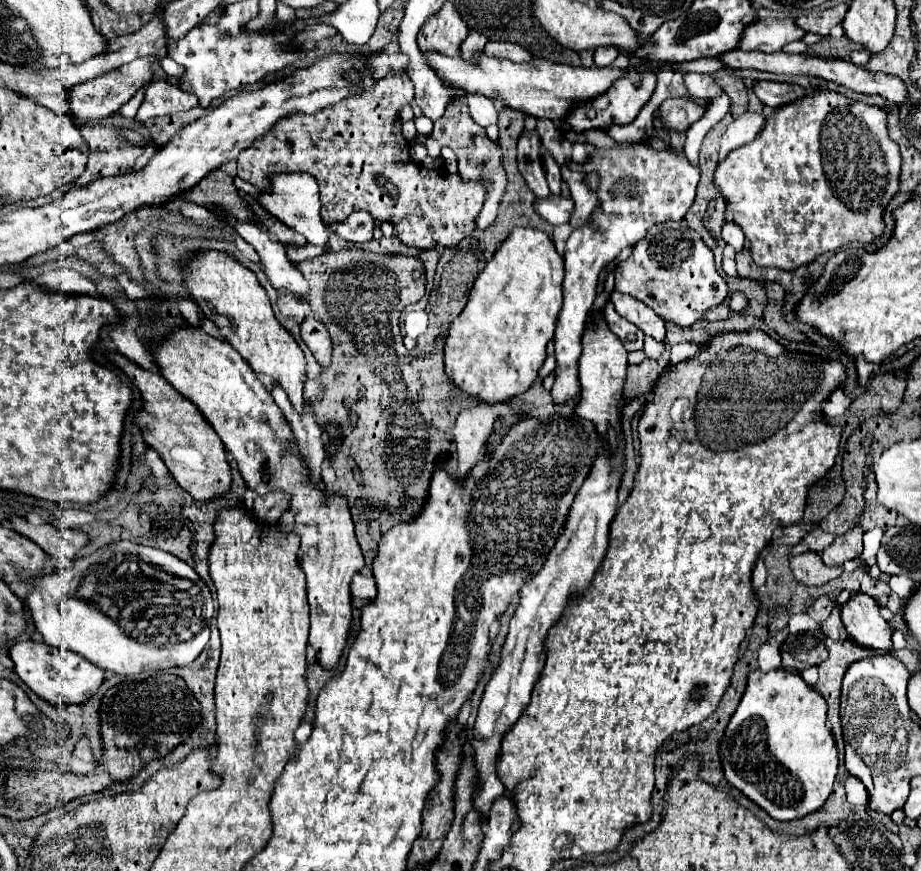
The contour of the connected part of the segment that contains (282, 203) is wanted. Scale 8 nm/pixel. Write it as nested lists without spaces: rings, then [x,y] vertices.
[[[274,174],[270,178],[272,192],[260,194],[260,204],[266,212],[270,212],[274,218],[278,218],[288,228],[300,232],[306,236],[308,244],[312,244],[318,252],[326,252],[328,242],[328,230],[320,218],[320,198],[318,198],[318,184],[314,176],[310,174]]]

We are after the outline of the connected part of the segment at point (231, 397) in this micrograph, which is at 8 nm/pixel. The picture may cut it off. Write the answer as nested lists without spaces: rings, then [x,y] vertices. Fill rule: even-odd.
[[[186,326],[184,330],[174,332],[168,342],[152,348],[152,356],[160,366],[162,376],[182,396],[192,400],[212,424],[224,442],[224,448],[234,456],[236,468],[248,488],[256,494],[284,492],[290,496],[290,506],[282,512],[278,524],[282,530],[290,530],[300,536],[298,560],[306,574],[310,604],[308,644],[316,650],[316,658],[322,668],[338,668],[352,628],[350,582],[364,566],[364,556],[354,536],[348,500],[342,494],[328,494],[310,482],[310,468],[306,466],[300,450],[296,450],[296,438],[282,410],[278,410],[272,394],[230,344],[210,338],[202,328]],[[262,462],[268,464],[268,480],[262,478]]]

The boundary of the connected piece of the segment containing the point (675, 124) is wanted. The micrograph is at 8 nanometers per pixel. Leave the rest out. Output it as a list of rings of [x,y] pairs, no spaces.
[[[670,98],[664,100],[658,110],[658,120],[664,130],[686,132],[694,122],[704,116],[706,108],[688,98]]]

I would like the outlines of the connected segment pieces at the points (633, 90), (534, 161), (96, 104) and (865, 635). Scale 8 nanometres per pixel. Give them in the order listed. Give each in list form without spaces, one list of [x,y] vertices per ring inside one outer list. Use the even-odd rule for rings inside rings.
[[[646,66],[630,68],[630,72],[626,72],[624,78],[616,80],[606,94],[594,98],[592,102],[576,106],[568,114],[568,118],[564,120],[564,130],[584,132],[584,130],[590,130],[590,128],[606,128],[606,126],[612,126],[612,124],[628,124],[636,118],[636,114],[642,110],[642,106],[650,100],[654,88],[656,88],[656,74],[654,72],[646,72]],[[636,82],[640,82],[640,86],[636,86]]]
[[[526,130],[518,142],[518,168],[524,176],[528,188],[538,196],[544,198],[550,194],[544,168],[542,168],[542,140],[538,130]]]
[[[138,58],[136,62],[122,66],[120,70],[116,68],[112,72],[102,74],[102,76],[96,76],[94,80],[86,80],[86,82],[76,84],[74,88],[70,88],[70,92],[66,92],[66,102],[68,102],[70,112],[76,118],[88,120],[88,122],[96,122],[100,118],[106,118],[108,114],[116,112],[122,104],[126,104],[142,88],[142,84],[146,80],[152,78],[152,72],[148,68],[152,62],[158,62],[158,58]]]
[[[854,592],[850,600],[842,604],[840,614],[850,640],[872,650],[886,650],[886,652],[894,650],[890,640],[892,628],[880,616],[880,608],[872,596]]]

